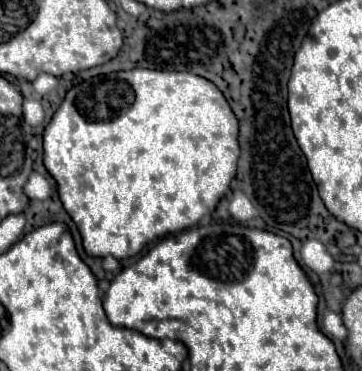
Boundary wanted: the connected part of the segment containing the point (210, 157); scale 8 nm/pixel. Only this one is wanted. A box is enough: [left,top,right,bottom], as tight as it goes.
[42,68,240,258]

